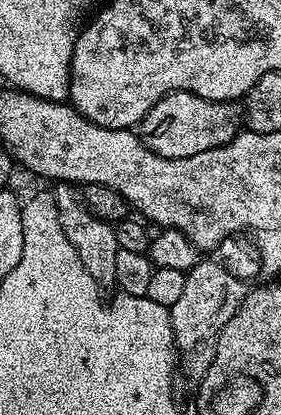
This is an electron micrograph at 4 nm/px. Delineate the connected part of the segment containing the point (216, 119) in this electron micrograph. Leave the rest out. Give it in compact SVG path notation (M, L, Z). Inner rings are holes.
M185 91L166 93L154 105L137 126L137 133L143 146L165 159L185 159L189 155L201 155L201 151L213 151L233 140L241 129L241 113L230 101L210 101Z

